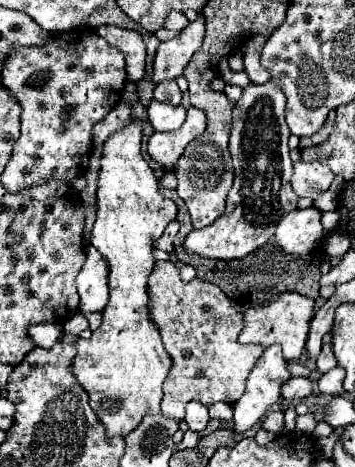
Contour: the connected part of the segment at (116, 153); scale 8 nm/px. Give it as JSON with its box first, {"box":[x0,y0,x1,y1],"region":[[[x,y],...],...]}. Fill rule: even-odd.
{"box":[72,121,176,437],"region":[[[132,121],[104,143],[98,177],[96,223],[90,243],[108,261],[110,301],[102,313],[102,325],[90,339],[78,341],[72,373],[90,395],[90,407],[106,427],[108,437],[128,435],[146,413],[160,413],[162,383],[172,367],[162,337],[150,319],[148,275],[154,269],[154,243],[166,225],[176,219],[176,205],[160,193],[154,171],[142,157],[142,123]]]}

